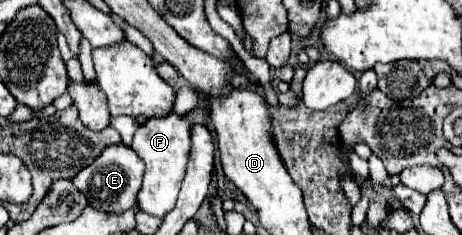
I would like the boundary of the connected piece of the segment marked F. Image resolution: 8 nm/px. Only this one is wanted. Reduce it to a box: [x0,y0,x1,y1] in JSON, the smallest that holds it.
[131,114,193,218]

